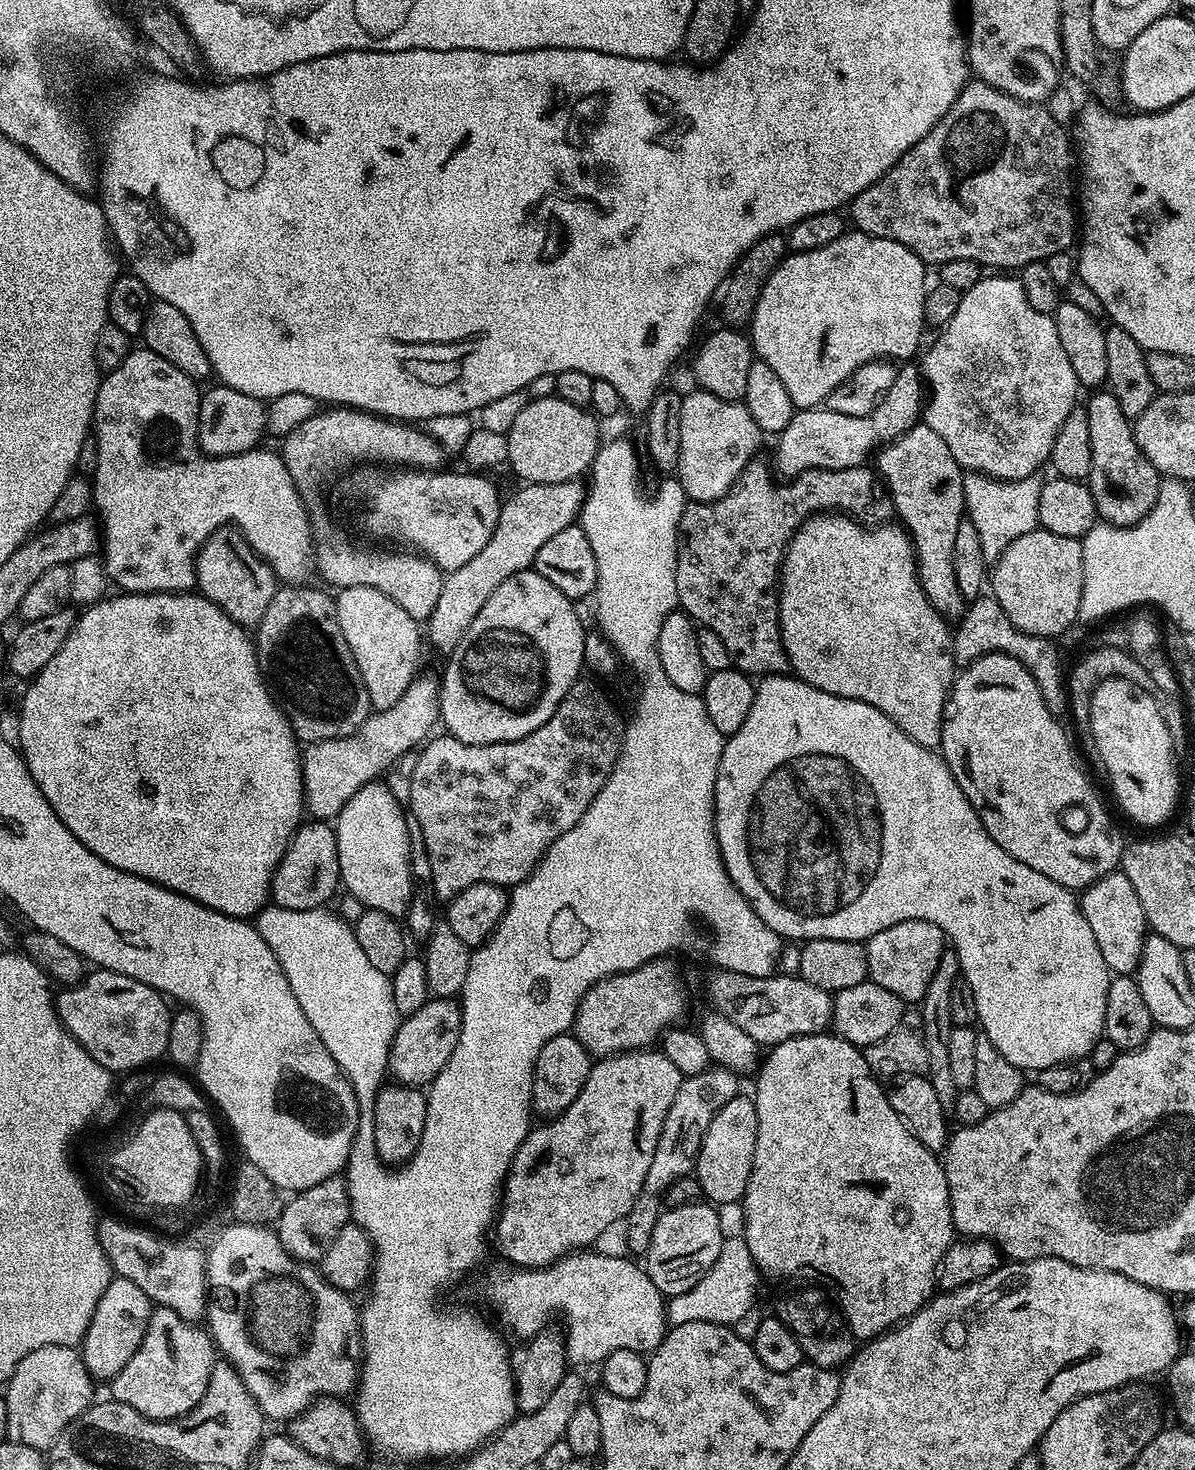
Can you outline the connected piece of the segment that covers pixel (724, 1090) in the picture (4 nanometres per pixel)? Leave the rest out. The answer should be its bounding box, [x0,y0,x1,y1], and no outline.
[622,1066,741,1253]

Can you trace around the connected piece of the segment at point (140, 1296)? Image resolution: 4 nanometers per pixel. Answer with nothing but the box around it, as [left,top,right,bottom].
[82,1275,154,1382]

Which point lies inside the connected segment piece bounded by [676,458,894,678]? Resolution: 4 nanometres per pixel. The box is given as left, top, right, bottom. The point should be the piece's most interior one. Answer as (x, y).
(727, 569)

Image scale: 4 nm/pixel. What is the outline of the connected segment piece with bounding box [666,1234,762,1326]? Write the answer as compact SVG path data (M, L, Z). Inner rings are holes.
M729 1235L724 1241L722 1250L718 1250L718 1258L690 1290L671 1297L667 1301L669 1325L685 1324L686 1322L714 1322L736 1326L739 1320L748 1316L748 1311L756 1304L756 1291L760 1288L762 1273L756 1267L750 1254L750 1246L746 1246L743 1235Z

